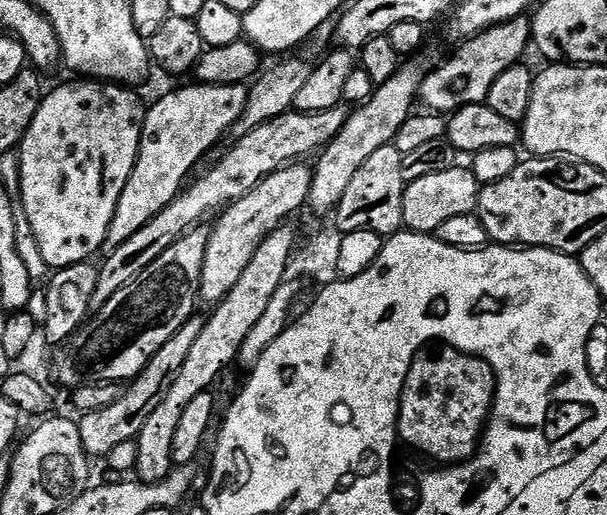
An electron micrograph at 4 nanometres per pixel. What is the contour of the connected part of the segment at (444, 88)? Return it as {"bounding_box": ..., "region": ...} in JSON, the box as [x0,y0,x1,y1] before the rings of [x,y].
{"bounding_box":[419,17,531,116],"region":[[[528,17],[516,18],[507,24],[499,24],[495,28],[487,28],[483,32],[470,38],[467,42],[462,42],[460,46],[452,51],[453,54],[438,70],[430,69],[425,75],[425,83],[421,86],[419,95],[422,103],[426,102],[430,111],[442,116],[452,115],[454,110],[461,110],[464,106],[470,106],[476,102],[484,103],[491,92],[491,84],[495,84],[495,76],[507,72],[507,68],[518,65],[525,54],[525,49],[531,46],[531,22]]]}

